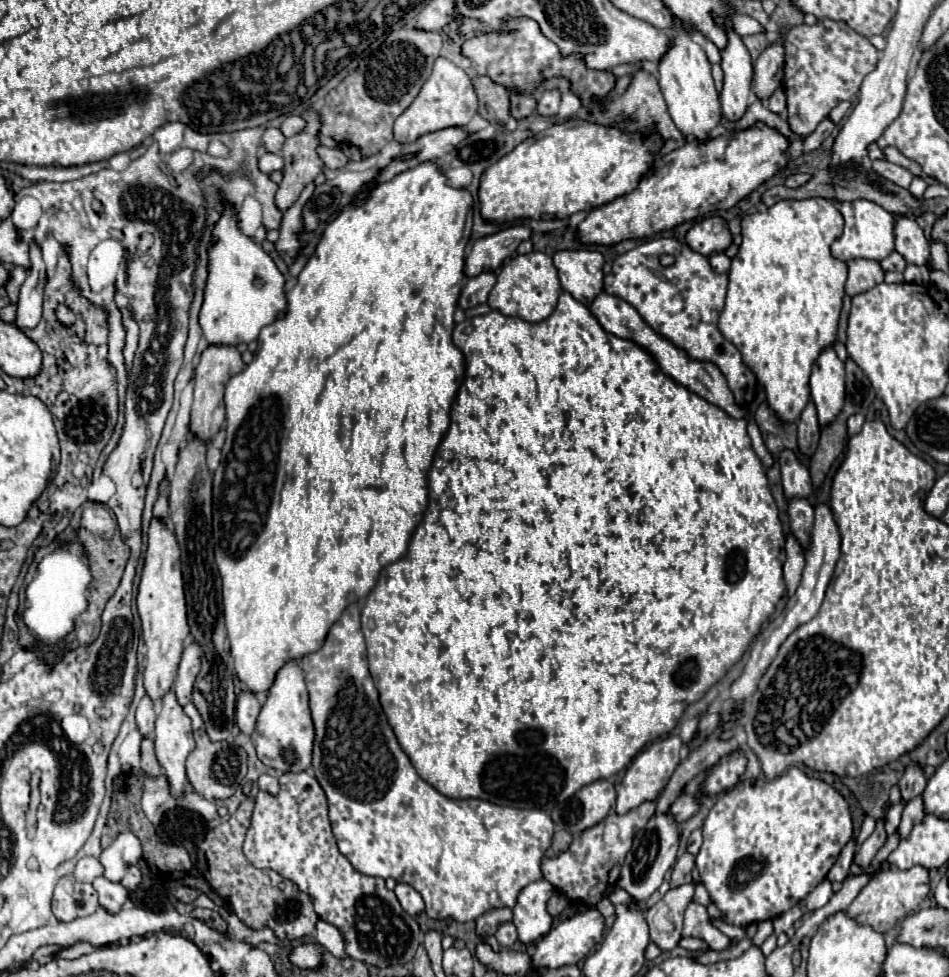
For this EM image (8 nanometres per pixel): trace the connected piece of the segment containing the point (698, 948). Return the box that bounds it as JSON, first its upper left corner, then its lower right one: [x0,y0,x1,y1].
[680,938,708,952]

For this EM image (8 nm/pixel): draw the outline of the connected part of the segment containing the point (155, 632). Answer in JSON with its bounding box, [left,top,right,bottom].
[136,518,190,702]

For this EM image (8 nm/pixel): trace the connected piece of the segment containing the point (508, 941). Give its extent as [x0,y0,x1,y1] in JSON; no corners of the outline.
[496,922,518,948]

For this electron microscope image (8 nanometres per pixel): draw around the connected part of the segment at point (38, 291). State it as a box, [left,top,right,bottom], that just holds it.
[18,244,46,328]

